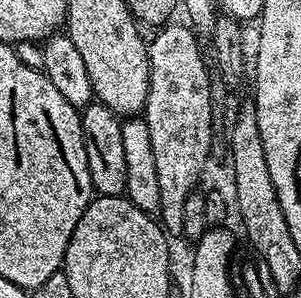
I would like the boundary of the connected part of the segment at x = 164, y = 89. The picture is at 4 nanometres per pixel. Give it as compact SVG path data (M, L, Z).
M176 22L165 23L153 34L156 36L148 43L148 60L152 68L150 69L150 89L142 112L142 118L150 129L155 168L158 171L161 198L158 219L169 236L183 235L182 213L186 206L186 197L197 190L199 183L196 182L199 181L200 174L204 171L204 162L212 151L212 79L208 76L208 67L204 64L203 53L200 52L201 40L196 32L191 26Z

